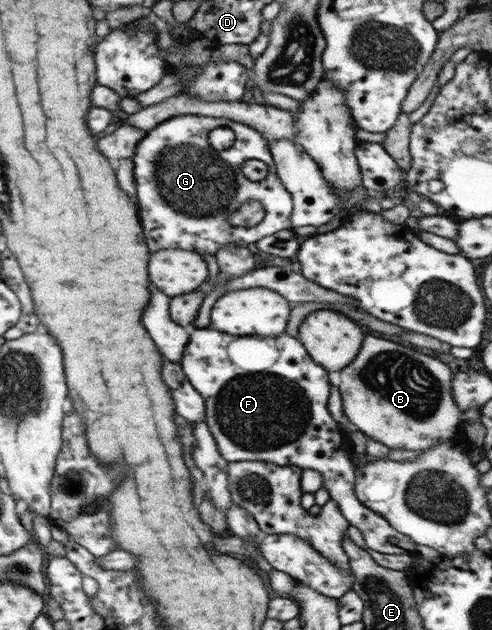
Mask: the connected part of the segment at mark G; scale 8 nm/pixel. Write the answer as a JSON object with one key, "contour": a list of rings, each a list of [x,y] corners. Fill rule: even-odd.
{"contour":[[[180,114],[170,118],[147,132],[137,144],[133,160],[133,175],[138,196],[138,214],[140,224],[146,236],[146,244],[150,250],[192,250],[215,254],[227,244],[247,246],[254,244],[265,236],[276,234],[279,230],[292,229],[290,215],[293,211],[292,196],[286,191],[276,172],[275,160],[269,149],[269,143],[258,131],[244,126],[244,124],[230,121],[228,118],[200,117],[196,114]],[[226,127],[234,132],[234,142],[226,152],[216,152],[208,144],[208,134],[214,128]],[[247,160],[261,160],[268,165],[268,174],[261,181],[246,178],[242,172],[243,164]],[[248,201],[260,201],[265,208],[264,218],[251,227],[232,226],[229,216],[236,212]]]}

